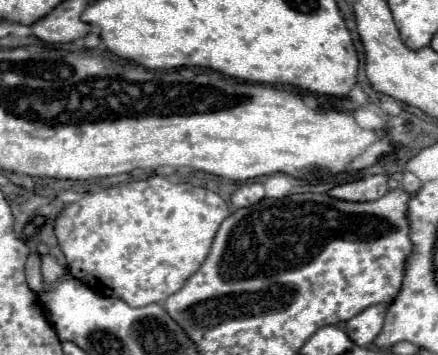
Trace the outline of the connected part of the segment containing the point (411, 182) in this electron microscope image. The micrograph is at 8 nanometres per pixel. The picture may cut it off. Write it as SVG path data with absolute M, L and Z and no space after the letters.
M412 173L402 175L402 189L406 193L416 193L420 187L422 187L422 181L416 175L412 175Z

